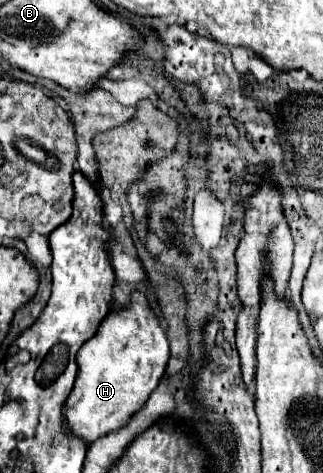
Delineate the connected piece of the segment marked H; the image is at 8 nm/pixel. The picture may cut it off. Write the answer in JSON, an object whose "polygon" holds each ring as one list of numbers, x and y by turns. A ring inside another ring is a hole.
{"polygon":[[132,290,128,304,114,304,104,322,100,324,94,338,90,338,78,352,78,376,74,390,70,392,70,398,64,408,64,418,68,422,68,428,80,438,86,440,86,444,94,442,98,436,116,430,126,424,126,420,142,408,142,404,148,400,148,396,156,390,158,382,162,380,166,366,170,360,170,342,166,336,166,330,162,328,156,312,152,310,146,294,142,290]]}

